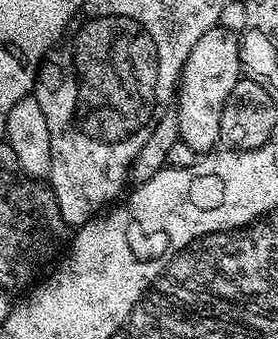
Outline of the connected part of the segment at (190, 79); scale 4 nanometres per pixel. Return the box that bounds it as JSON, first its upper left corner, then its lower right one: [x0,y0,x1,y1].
[175,24,243,152]

